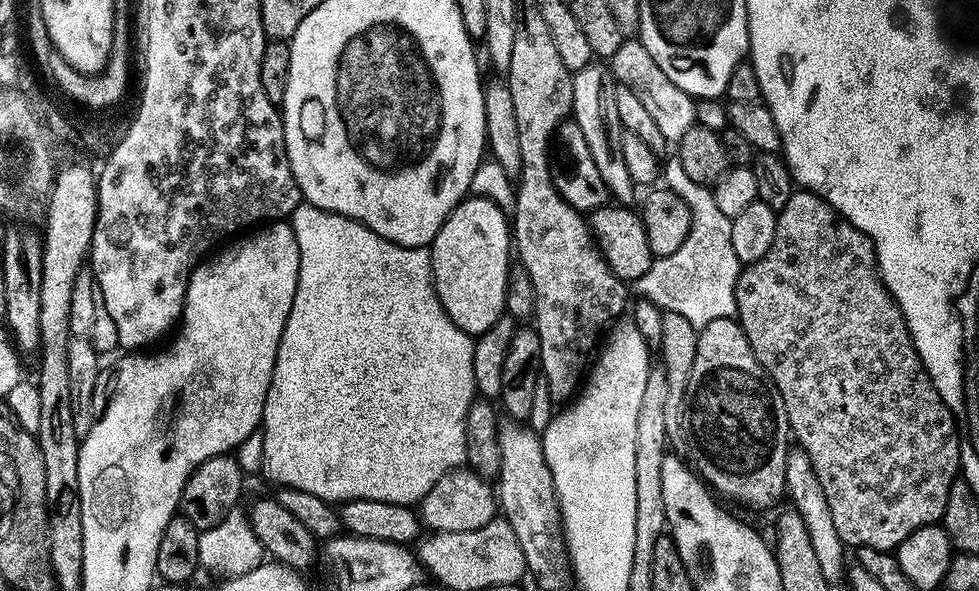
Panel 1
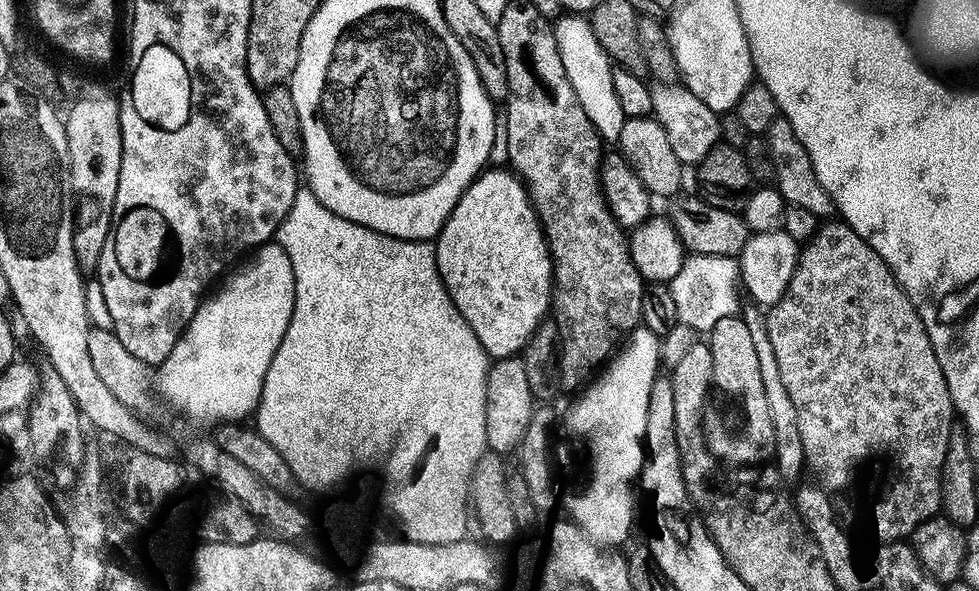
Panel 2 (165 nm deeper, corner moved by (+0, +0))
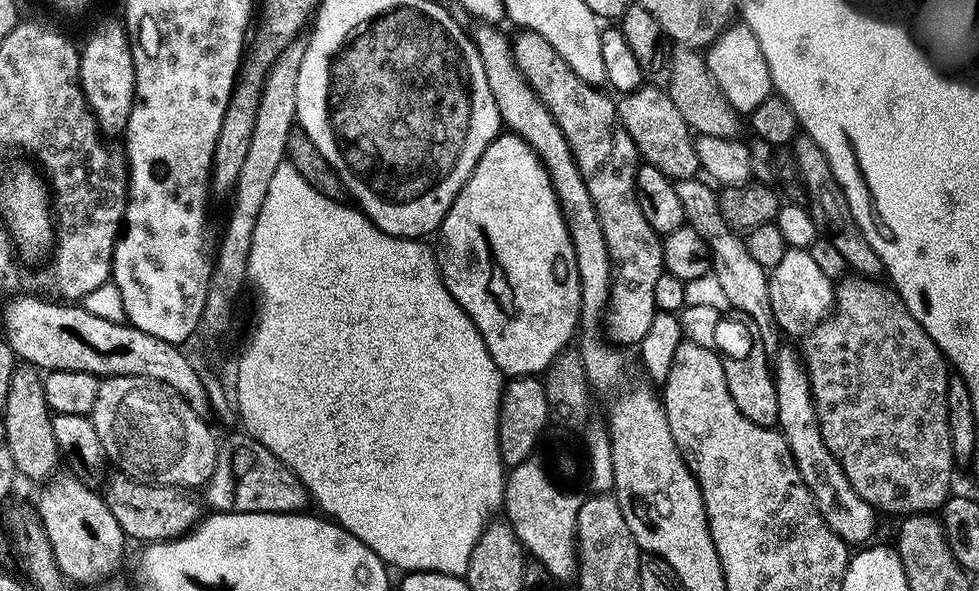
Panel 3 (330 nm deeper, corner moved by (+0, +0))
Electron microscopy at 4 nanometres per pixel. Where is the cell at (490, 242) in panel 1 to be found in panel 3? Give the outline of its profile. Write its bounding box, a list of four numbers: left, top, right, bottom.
[438,134,580,377]

